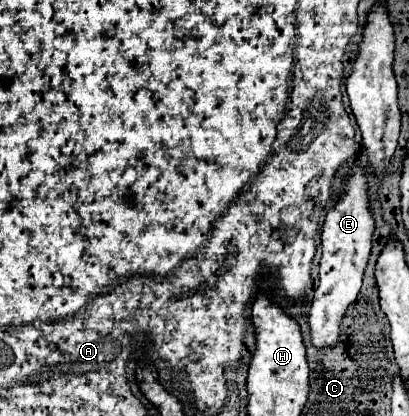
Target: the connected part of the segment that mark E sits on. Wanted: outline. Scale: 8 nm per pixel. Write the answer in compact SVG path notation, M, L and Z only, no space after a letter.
M354 170L352 178L346 184L346 192L342 194L340 202L326 214L326 222L322 228L322 260L320 260L320 284L316 288L312 306L310 306L310 336L312 346L316 350L332 348L340 340L340 324L350 308L356 302L362 274L368 262L368 252L372 250L372 232L374 232L374 218L368 206L368 186L366 176L362 170Z

